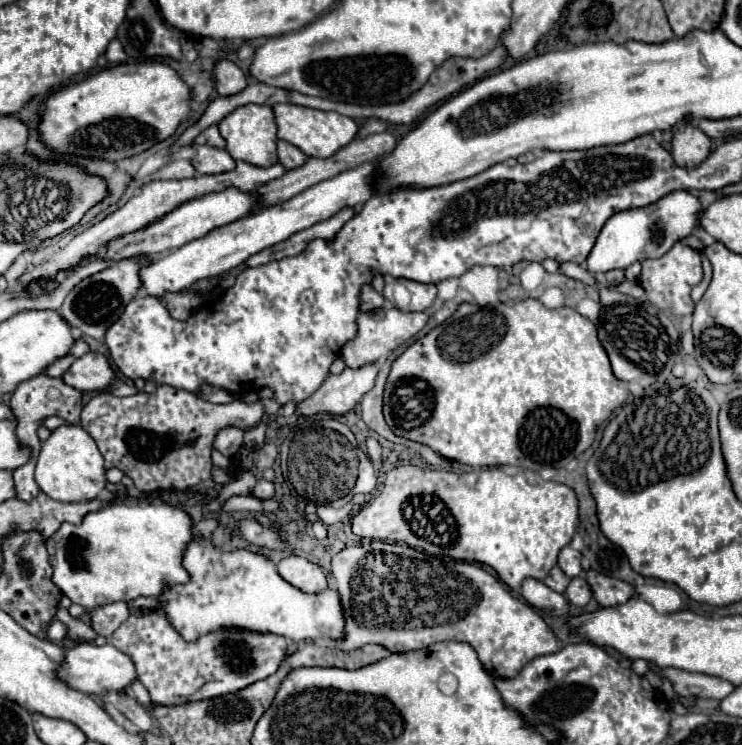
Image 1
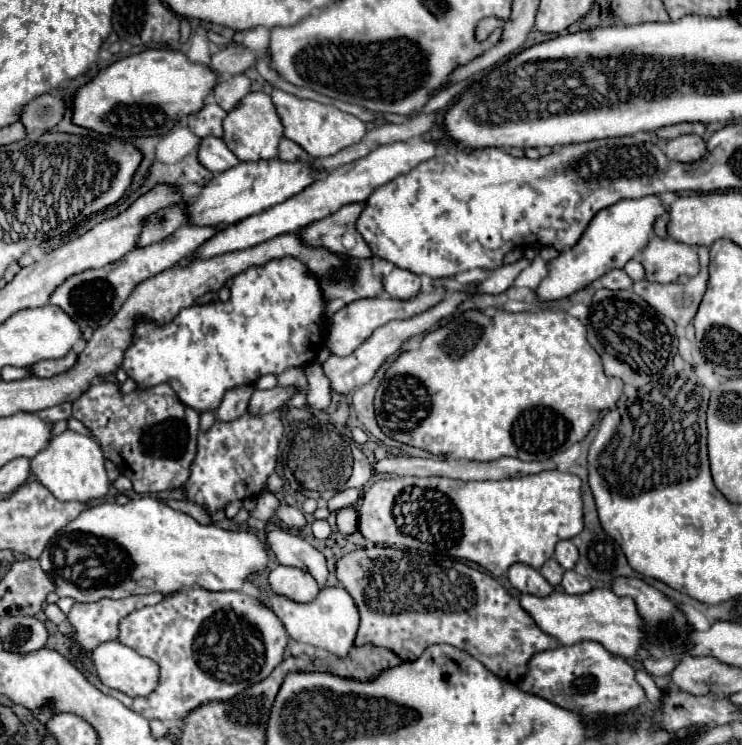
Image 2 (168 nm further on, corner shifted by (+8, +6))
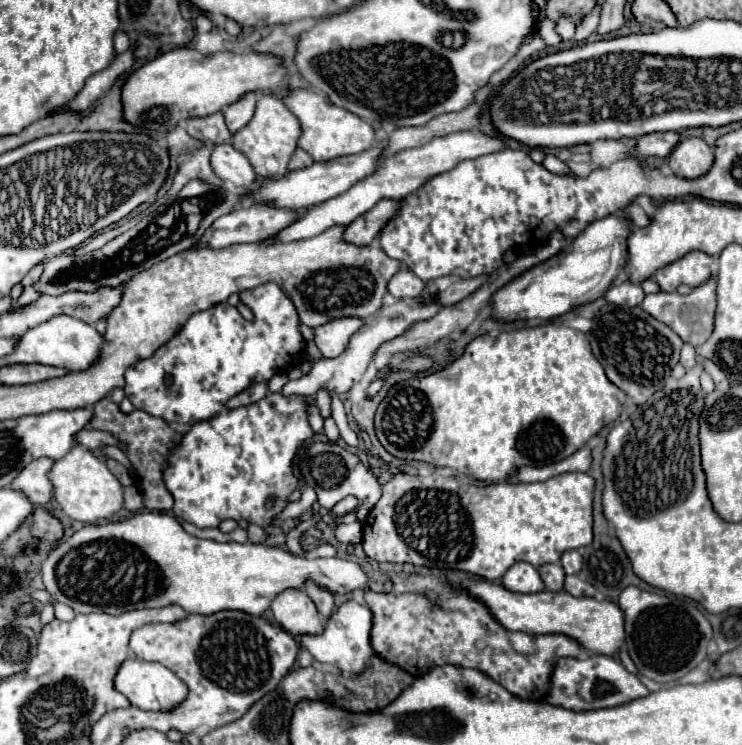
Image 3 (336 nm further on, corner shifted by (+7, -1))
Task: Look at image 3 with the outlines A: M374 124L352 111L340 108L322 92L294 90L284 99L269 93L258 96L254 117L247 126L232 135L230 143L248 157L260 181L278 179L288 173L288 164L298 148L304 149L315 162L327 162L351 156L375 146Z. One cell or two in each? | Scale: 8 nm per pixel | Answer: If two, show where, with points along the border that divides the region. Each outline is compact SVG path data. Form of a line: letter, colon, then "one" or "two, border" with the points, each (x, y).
A: two, border (283, 99), (283, 103), (299, 121), (301, 129), (297, 142), (299, 147)

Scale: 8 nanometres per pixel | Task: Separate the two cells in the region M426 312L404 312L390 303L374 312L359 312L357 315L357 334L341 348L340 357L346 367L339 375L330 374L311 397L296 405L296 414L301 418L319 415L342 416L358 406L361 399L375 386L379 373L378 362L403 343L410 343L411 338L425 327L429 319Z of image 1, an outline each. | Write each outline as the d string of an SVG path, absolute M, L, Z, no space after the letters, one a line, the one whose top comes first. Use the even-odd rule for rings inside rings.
M386 303L382 308L374 312L359 312L357 315L357 334L347 341L341 348L340 357L346 367L357 369L367 365L367 363L379 362L382 358L390 354L403 343L410 343L411 338L425 327L429 319L426 312L404 312L396 309L390 303Z
M378 362L367 363L363 367L357 369L350 369L345 367L339 375L330 374L323 384L320 385L319 389L311 395L311 397L301 401L296 405L296 414L301 418L317 417L319 415L332 415L342 416L351 412L355 406L358 406L361 399L369 393L373 386L375 386L376 378L378 377L379 366Z

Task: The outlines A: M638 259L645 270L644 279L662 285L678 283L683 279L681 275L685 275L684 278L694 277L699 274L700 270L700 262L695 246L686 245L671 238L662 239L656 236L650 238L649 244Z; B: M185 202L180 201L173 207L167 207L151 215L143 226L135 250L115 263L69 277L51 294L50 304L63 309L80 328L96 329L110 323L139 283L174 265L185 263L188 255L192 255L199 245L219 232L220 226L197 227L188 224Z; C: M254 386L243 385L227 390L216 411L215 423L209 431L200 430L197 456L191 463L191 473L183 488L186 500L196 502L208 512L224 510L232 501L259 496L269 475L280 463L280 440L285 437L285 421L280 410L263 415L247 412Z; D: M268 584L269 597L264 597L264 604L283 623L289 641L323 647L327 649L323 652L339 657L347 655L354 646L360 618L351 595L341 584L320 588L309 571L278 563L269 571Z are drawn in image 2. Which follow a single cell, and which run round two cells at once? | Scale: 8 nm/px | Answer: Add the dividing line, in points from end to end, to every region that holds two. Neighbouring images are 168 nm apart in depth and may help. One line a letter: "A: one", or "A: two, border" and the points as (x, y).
A: one
B: two, border (186, 223), (181, 224), (164, 238), (144, 246), (138, 246)
C: two, border (246, 412), (231, 422), (216, 420)
D: two, border (320, 588), (314, 597), (306, 602), (298, 602), (285, 594), (268, 591)

